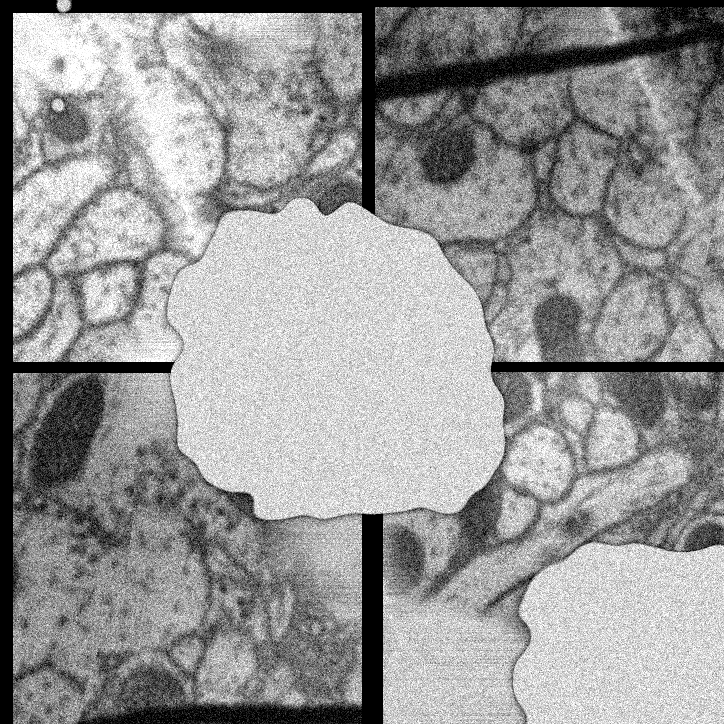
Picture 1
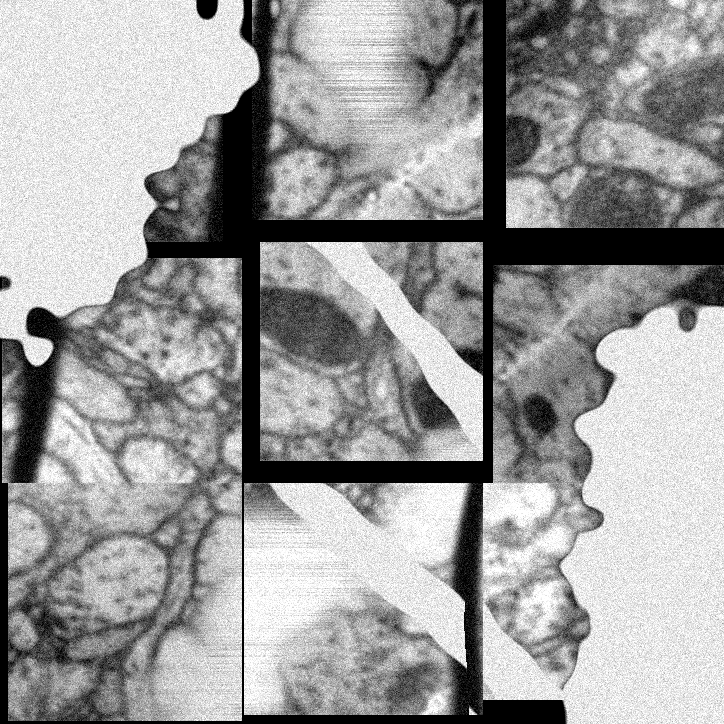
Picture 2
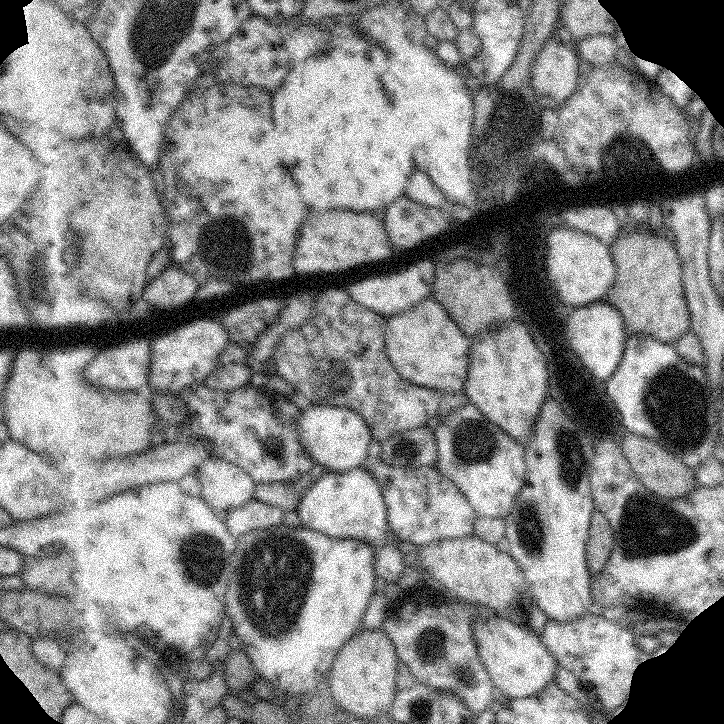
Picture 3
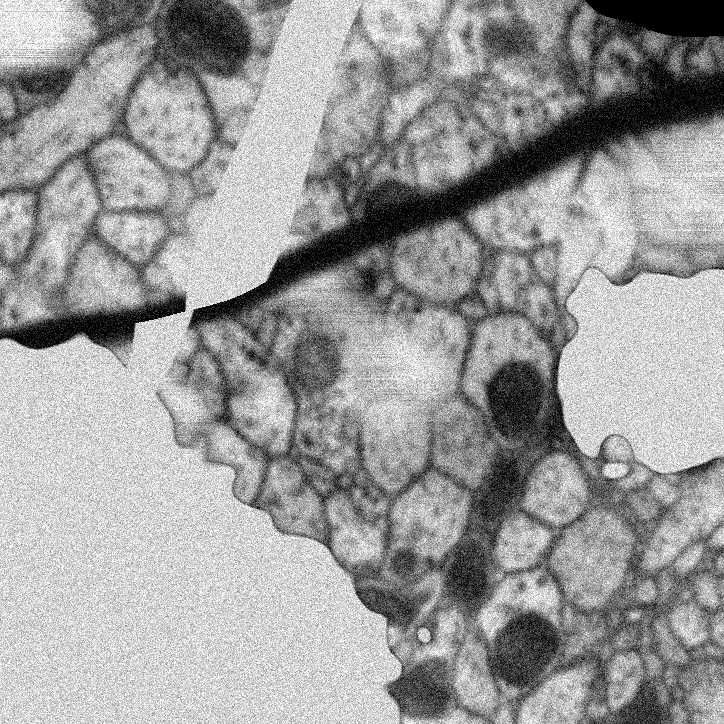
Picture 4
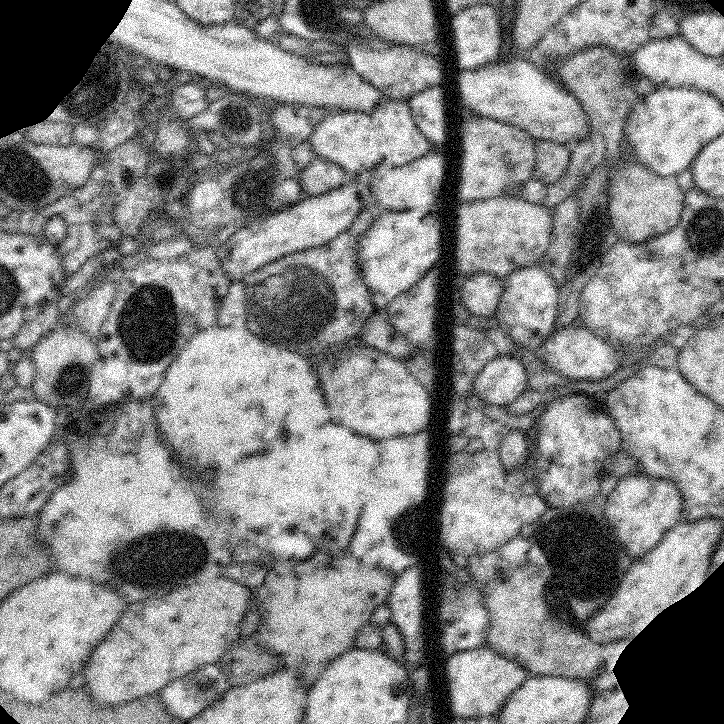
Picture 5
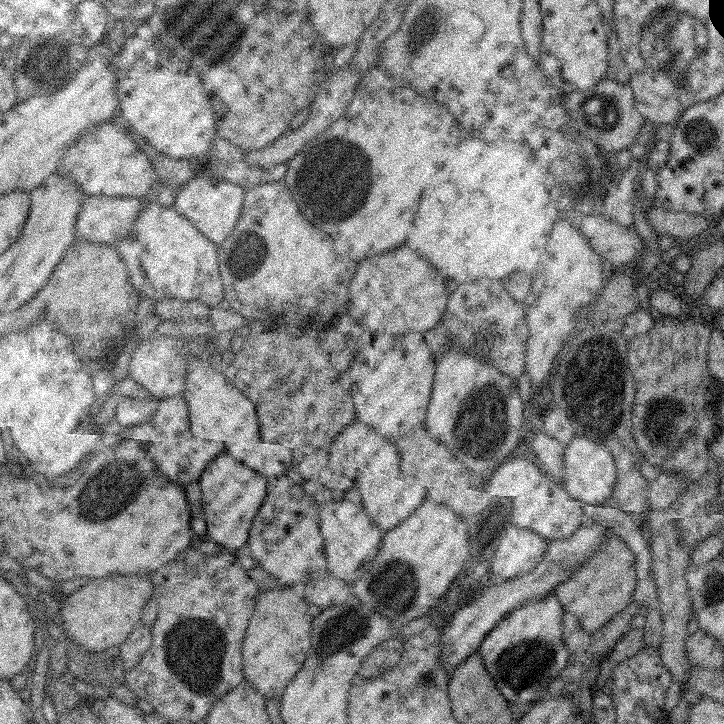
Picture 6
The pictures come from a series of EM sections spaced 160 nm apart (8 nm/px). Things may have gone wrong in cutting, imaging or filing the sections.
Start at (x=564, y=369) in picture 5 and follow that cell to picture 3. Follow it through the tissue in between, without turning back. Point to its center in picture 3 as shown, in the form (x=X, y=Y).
(x=353, y=505)

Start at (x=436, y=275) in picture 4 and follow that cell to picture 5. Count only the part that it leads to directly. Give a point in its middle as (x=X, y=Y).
(x=373, y=394)

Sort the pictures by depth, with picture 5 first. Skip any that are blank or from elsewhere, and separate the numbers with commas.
5, 2, 1, 6, 4, 3

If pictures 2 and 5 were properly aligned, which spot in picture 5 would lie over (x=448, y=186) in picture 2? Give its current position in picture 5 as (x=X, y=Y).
(x=636, y=217)

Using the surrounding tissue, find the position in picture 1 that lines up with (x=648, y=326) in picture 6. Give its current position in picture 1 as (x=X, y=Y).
(x=316, y=698)

